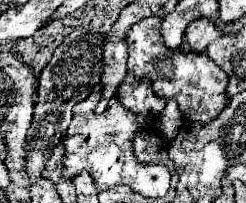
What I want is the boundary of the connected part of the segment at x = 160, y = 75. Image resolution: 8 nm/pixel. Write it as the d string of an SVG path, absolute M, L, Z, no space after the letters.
M148 17L140 23L136 23L128 33L128 73L140 79L142 75L152 81L152 89L158 97L164 99L176 99L180 105L180 111L188 121L208 123L212 121L226 105L226 85L228 75L206 55L198 53L182 53L172 51L162 43L160 35L160 23L158 17Z

